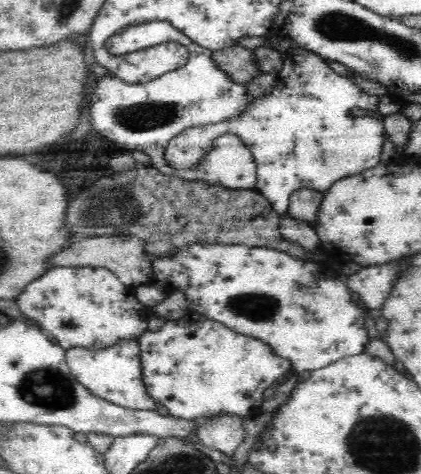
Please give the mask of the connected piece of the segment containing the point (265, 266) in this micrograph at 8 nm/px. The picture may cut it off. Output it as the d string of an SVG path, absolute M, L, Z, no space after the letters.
M195 244L195 246L189 246L189 248L185 248L185 250L175 252L175 254L171 254L171 256L161 256L161 258L151 257L151 267L153 267L153 270L151 270L149 282L161 284L168 292L173 289L181 289L183 295L187 297L191 314L207 317L207 319L217 321L227 326L228 329L237 331L239 334L262 340L274 350L277 356L289 360L293 370L297 373L320 369L324 366L329 366L329 364L333 364L333 362L337 362L337 360L341 360L341 358L361 354L363 350L365 350L367 342L369 342L369 336L365 329L365 318L367 318L367 310L369 310L369 308L365 306L365 303L359 304L359 302L354 302L351 299L349 287L343 283L340 276L329 276L323 274L323 272L317 272L317 261L312 262L311 259L301 259L291 256L285 251L270 249L269 247L231 246L231 244L229 244L229 246Z

